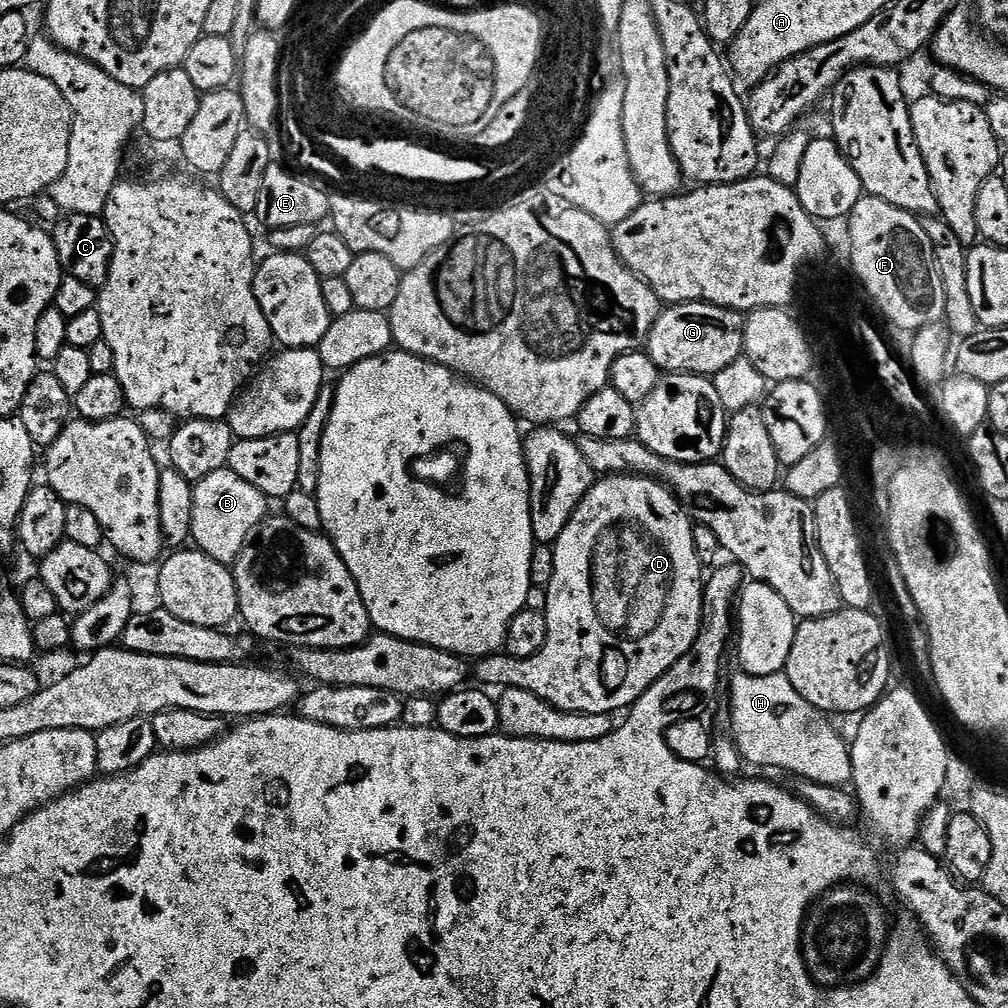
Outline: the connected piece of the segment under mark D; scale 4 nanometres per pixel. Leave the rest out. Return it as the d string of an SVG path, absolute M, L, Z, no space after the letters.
M608 474L603 478L597 479L591 490L585 494L584 500L574 510L574 514L570 518L570 522L562 530L562 534L556 539L556 543L552 548L553 552L553 580L548 584L548 605L544 610L544 617L546 618L546 626L548 627L548 633L546 634L546 642L542 646L542 650L538 654L534 654L530 658L514 658L507 654L497 654L487 657L483 661L484 664L484 676L492 684L497 684L497 689L503 690L505 688L517 688L518 690L526 690L530 694L534 694L538 698L542 698L547 704L553 704L555 708L560 708L563 712L581 712L582 714L617 714L616 712L623 713L625 710L631 709L636 700L642 693L645 692L654 682L658 682L658 678L662 678L662 674L666 674L666 670L670 670L670 666L674 666L674 662L678 662L686 653L696 645L696 639L700 636L700 629L704 627L704 586L706 583L706 569L703 564L700 563L698 554L694 550L694 534L692 529L694 527L694 521L687 512L684 511L684 507L680 505L680 499L676 497L675 492L668 487L667 484L661 482L659 479L653 478L648 474Z

